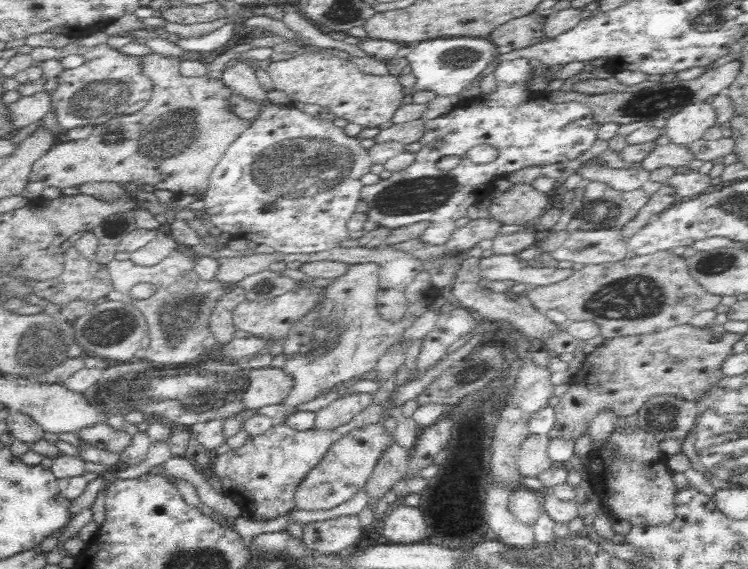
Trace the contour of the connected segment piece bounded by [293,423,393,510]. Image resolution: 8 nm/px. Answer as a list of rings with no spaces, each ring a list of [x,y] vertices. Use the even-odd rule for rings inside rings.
[[[382,423],[366,424],[362,428],[354,428],[350,434],[330,445],[327,453],[318,464],[305,474],[299,487],[294,491],[293,501],[298,510],[330,510],[339,504],[348,502],[357,492],[365,488],[367,480],[386,446],[393,444],[390,434]]]

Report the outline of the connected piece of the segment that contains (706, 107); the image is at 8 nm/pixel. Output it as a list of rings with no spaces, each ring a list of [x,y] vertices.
[[[704,102],[685,106],[666,119],[663,132],[674,145],[688,145],[704,137],[704,132],[715,124],[715,108]]]

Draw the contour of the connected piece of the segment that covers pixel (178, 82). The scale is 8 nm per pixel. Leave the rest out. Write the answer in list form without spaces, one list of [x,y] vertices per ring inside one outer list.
[[[156,53],[141,56],[141,73],[153,84],[153,93],[148,104],[134,114],[116,115],[104,124],[95,126],[89,138],[54,144],[33,165],[29,182],[41,181],[46,187],[59,189],[80,187],[94,182],[132,182],[137,185],[148,184],[155,189],[167,189],[168,192],[177,194],[177,197],[204,193],[217,162],[233,141],[240,137],[240,133],[249,127],[250,121],[228,111],[226,100],[233,94],[221,80],[207,76],[185,77],[180,73],[180,62],[178,57]]]

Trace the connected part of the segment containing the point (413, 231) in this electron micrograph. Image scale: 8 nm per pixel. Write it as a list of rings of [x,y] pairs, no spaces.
[[[416,222],[416,224],[410,224],[408,227],[402,227],[396,230],[377,227],[371,232],[362,232],[358,235],[359,246],[375,248],[381,244],[388,246],[389,244],[416,239],[419,238],[429,226],[431,226],[430,222]]]

